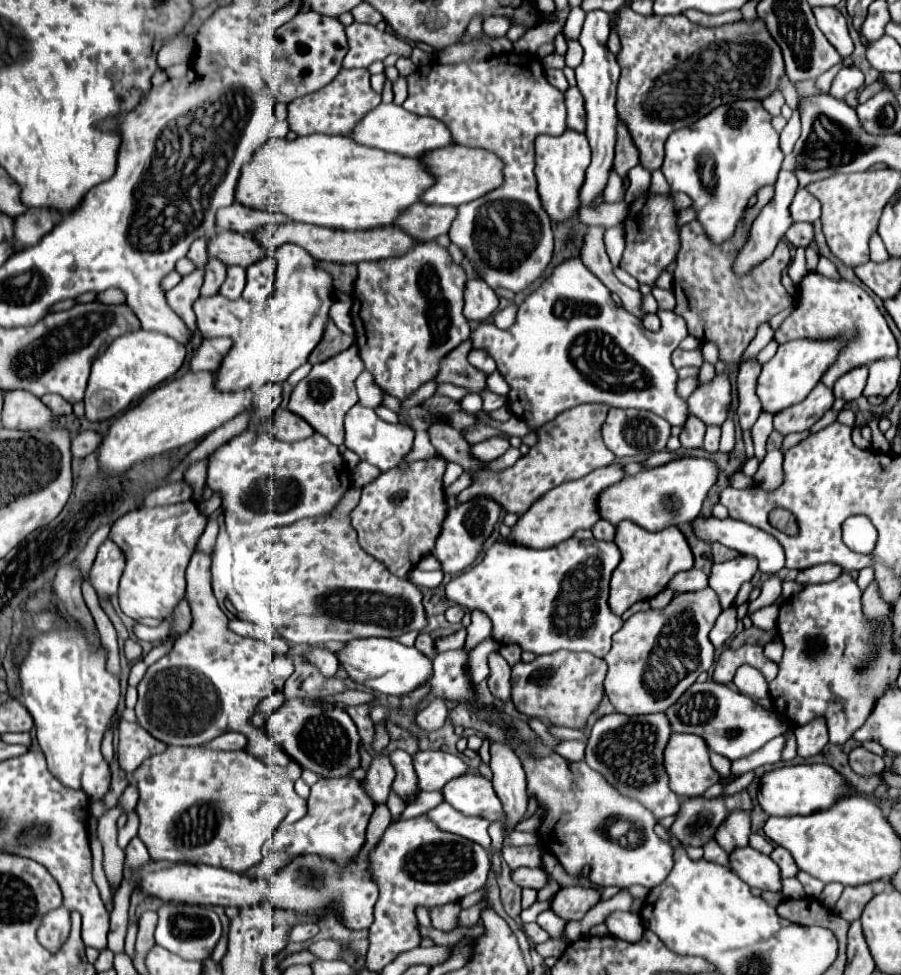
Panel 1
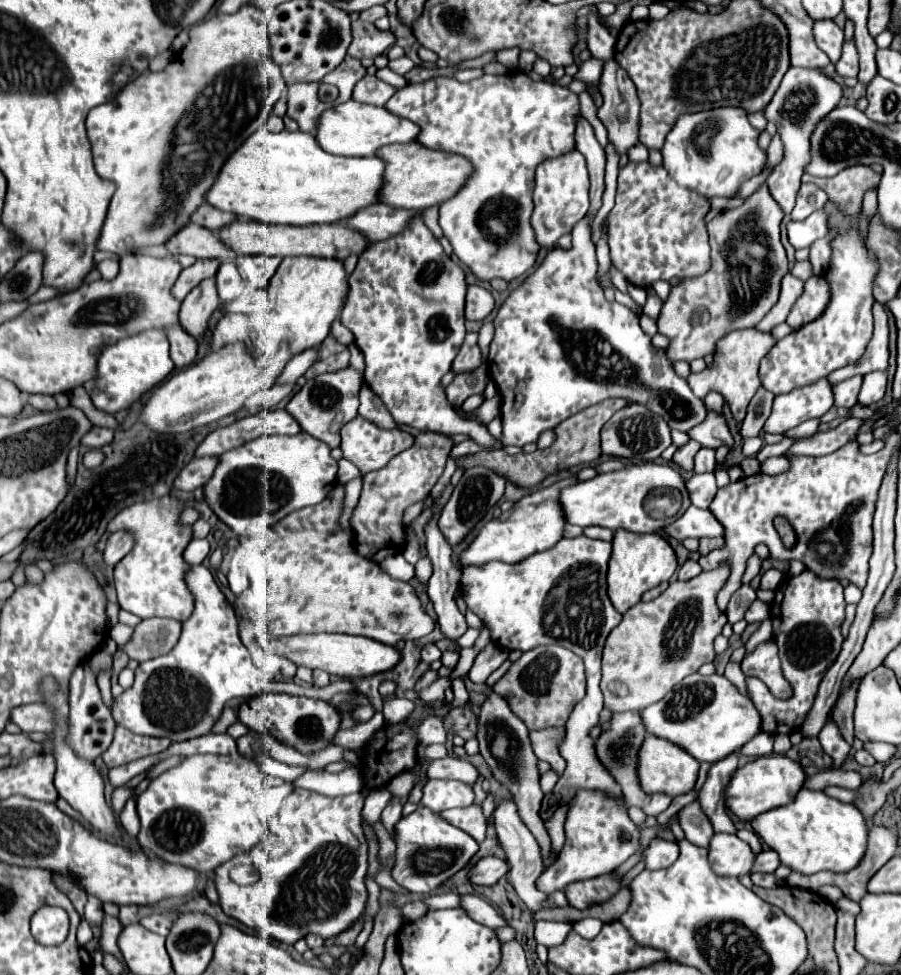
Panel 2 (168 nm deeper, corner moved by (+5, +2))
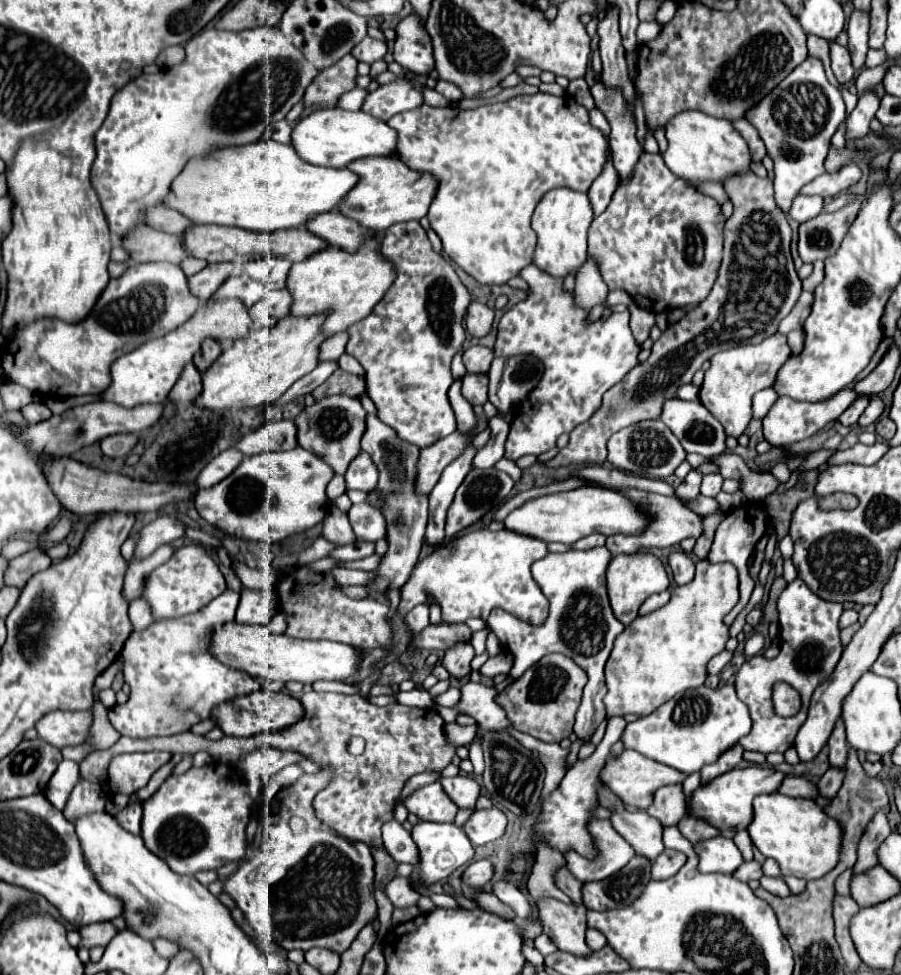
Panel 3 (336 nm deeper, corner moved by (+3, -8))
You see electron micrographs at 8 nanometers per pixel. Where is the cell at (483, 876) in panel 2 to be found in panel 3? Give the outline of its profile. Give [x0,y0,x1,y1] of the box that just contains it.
[462,861,494,891]

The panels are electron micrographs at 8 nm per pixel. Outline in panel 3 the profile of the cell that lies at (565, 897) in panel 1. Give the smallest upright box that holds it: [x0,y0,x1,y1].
[582,855,652,911]

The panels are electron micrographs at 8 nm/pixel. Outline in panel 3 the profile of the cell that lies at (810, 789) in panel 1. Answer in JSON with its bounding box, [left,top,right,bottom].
[690,767,786,831]

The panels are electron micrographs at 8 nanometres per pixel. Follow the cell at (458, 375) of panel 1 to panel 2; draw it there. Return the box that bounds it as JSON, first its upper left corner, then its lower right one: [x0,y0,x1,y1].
[452,333,482,373]

